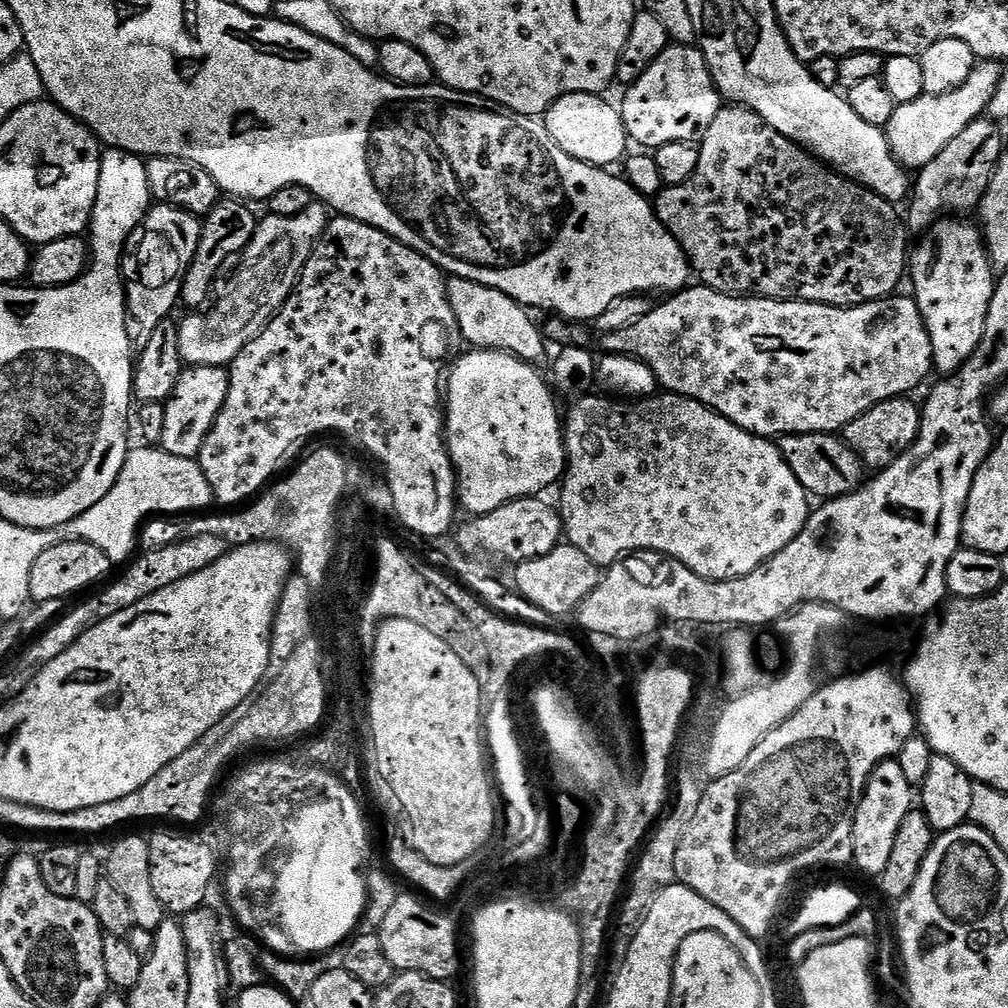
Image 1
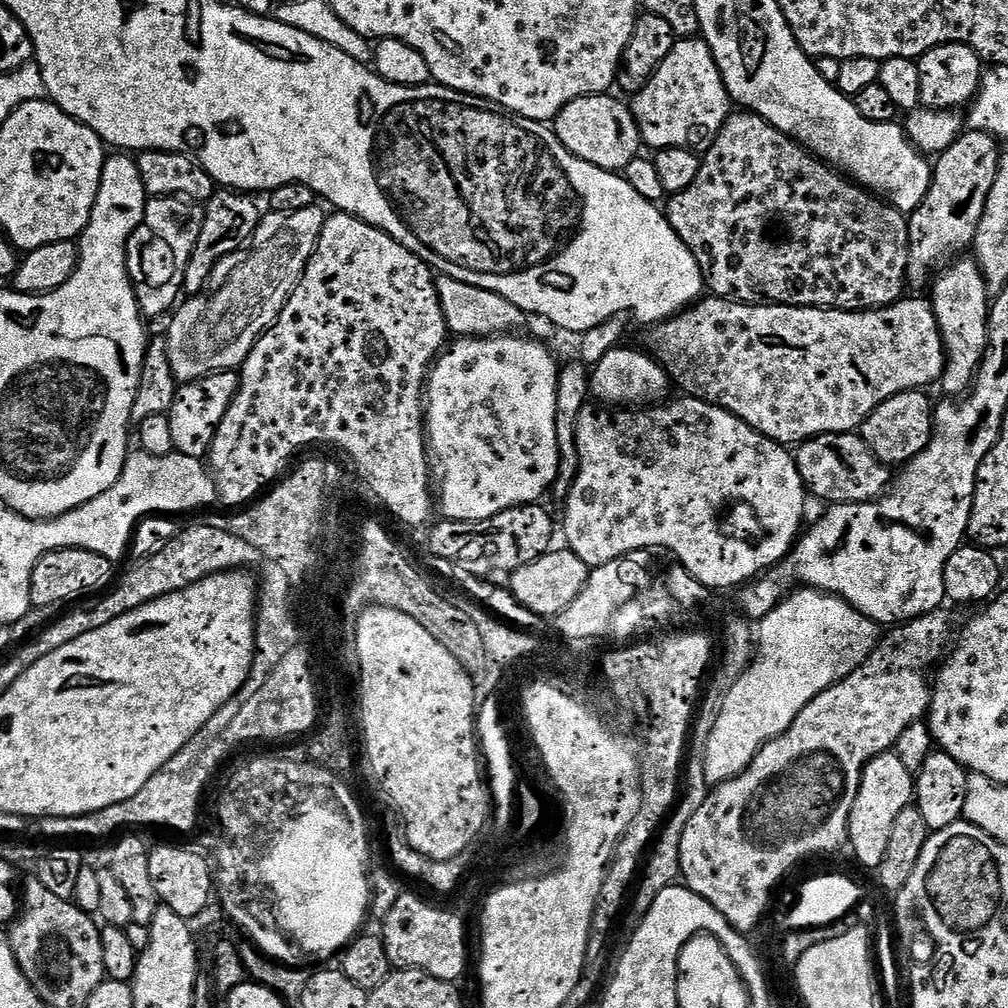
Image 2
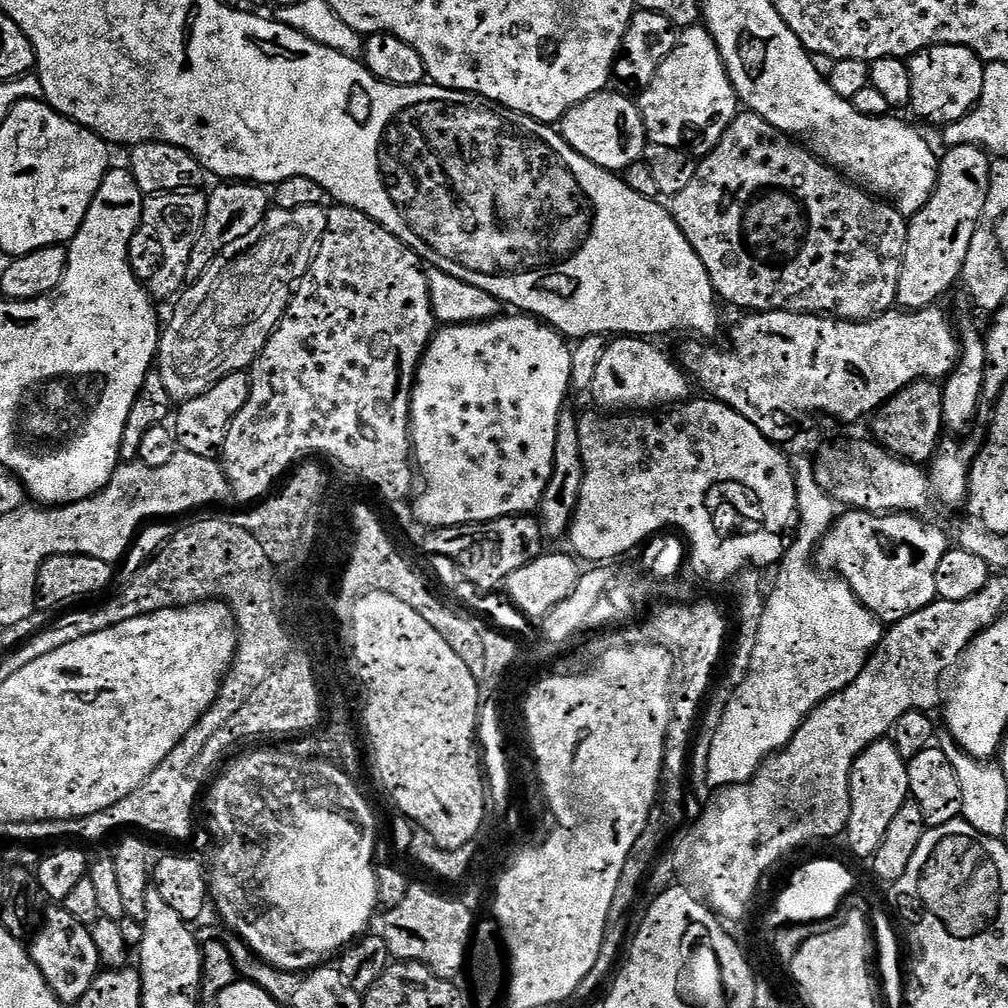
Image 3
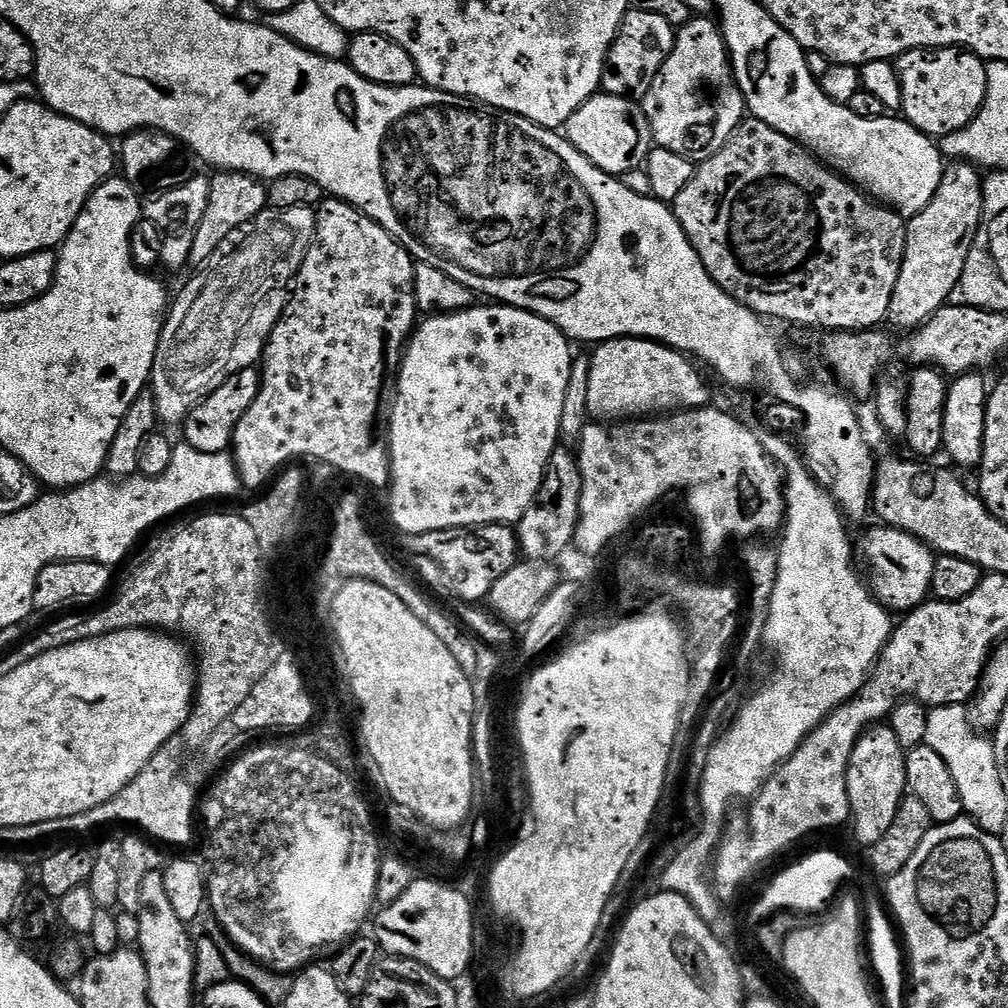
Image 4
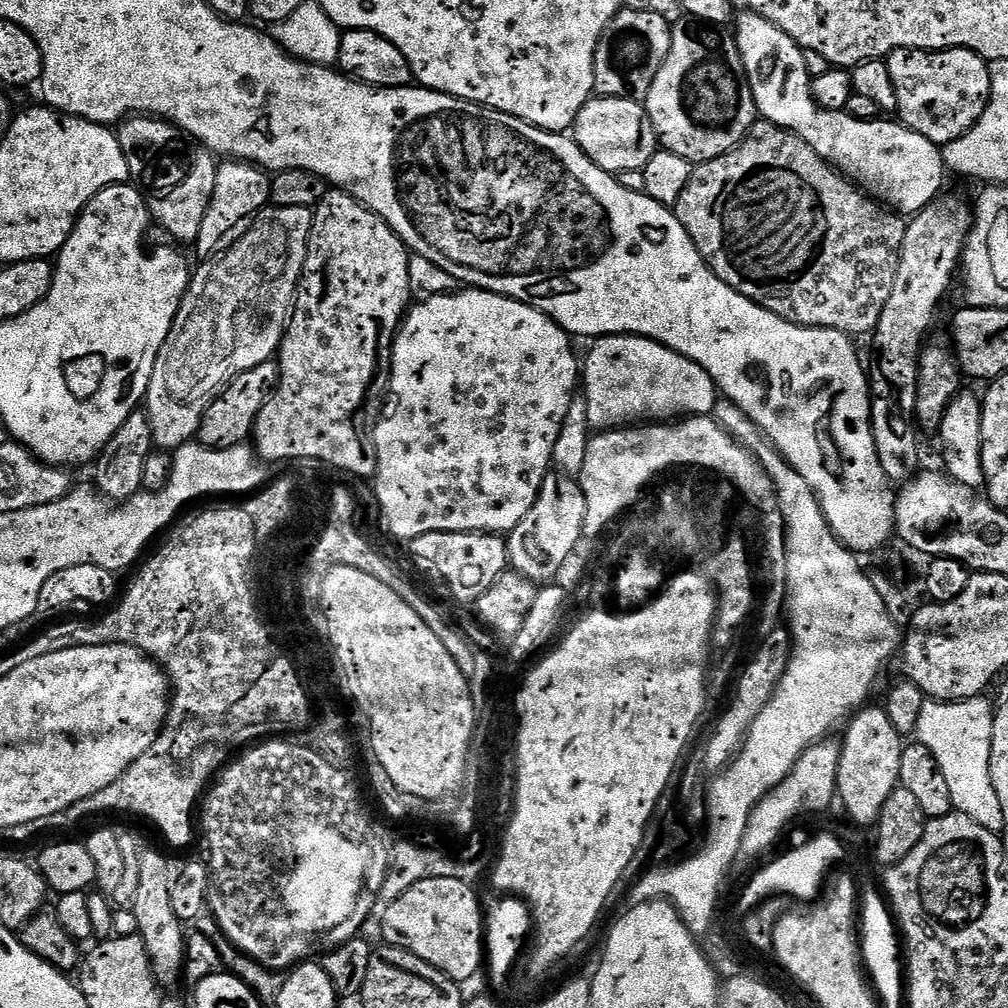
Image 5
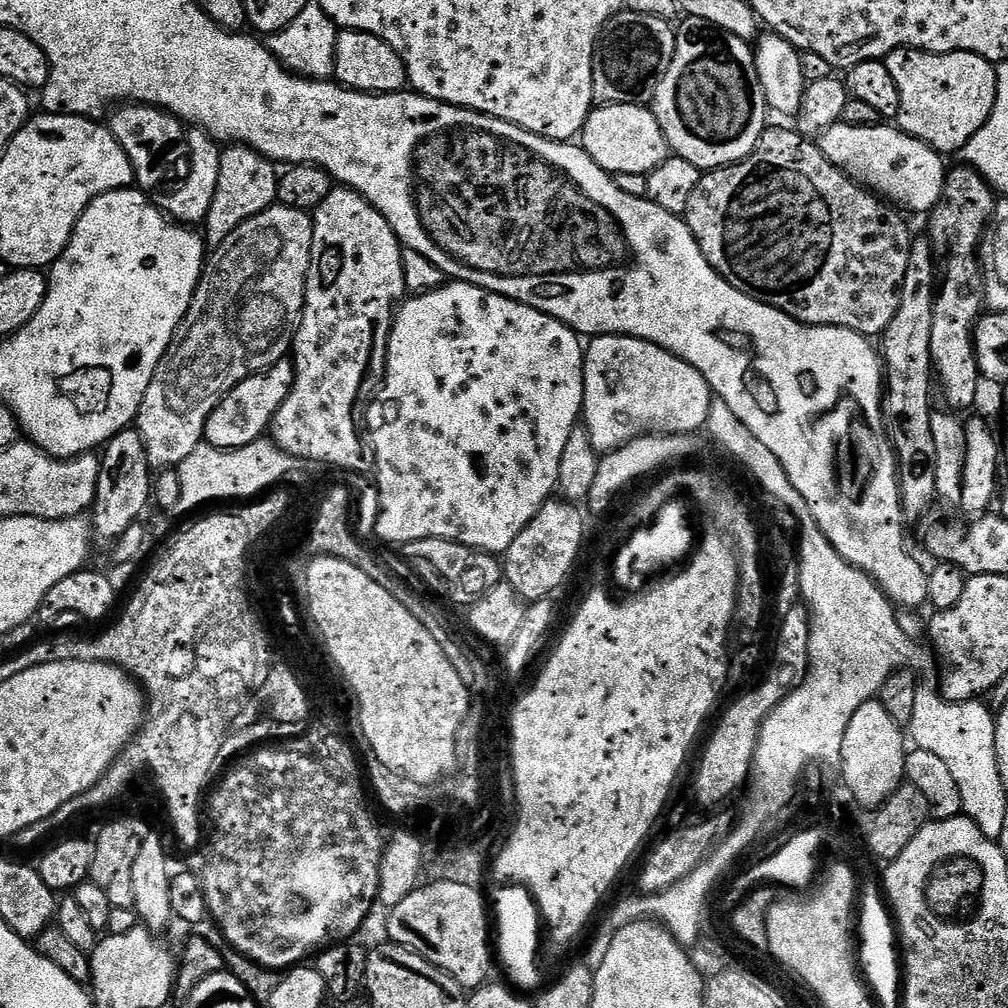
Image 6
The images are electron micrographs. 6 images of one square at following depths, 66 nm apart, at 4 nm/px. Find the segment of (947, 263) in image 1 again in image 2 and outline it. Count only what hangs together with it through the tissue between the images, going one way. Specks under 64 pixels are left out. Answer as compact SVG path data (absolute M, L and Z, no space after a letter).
M956 258L931 281L931 292L930 303L940 327L945 354L944 373L939 378L938 388L944 391L945 397L960 398L976 381L976 372L986 354L990 307L988 283L984 281L980 265L976 263L975 259Z

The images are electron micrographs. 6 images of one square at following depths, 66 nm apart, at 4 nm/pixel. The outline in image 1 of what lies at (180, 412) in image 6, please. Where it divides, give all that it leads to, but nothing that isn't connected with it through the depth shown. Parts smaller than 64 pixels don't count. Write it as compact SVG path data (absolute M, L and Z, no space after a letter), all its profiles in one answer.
M313 202L309 208L302 210L302 214L293 216L265 215L256 225L254 238L240 251L216 277L216 283L212 286L212 295L208 303L199 310L187 313L188 317L179 321L178 346L180 358L188 366L210 366L211 368L224 368L231 365L234 359L244 347L250 343L267 325L292 292L296 289L296 283L300 281L302 270L315 250L320 236L328 229L330 209L323 202Z

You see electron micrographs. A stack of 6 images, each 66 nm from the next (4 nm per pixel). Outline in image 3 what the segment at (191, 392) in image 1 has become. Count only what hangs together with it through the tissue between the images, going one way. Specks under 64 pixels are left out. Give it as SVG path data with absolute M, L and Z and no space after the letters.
M243 371L217 380L205 392L198 394L198 398L183 401L174 412L174 421L176 420L174 435L177 445L190 454L215 457L223 449L226 434L230 430L230 422L234 422L238 410L246 406L249 394L250 376L247 371Z

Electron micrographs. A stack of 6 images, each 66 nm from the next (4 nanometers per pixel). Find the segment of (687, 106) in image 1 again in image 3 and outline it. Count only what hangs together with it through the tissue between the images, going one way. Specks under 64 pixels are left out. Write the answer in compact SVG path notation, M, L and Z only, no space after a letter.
M707 27L686 28L679 33L676 48L658 66L654 82L639 93L638 107L653 144L683 148L697 158L718 146L738 115L738 97Z

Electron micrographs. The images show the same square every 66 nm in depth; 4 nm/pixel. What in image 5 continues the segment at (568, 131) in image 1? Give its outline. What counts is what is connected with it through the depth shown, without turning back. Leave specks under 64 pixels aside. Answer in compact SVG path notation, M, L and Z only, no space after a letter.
M601 96L587 100L576 116L574 139L579 148L604 172L639 172L658 151L658 137L648 112L639 100Z

